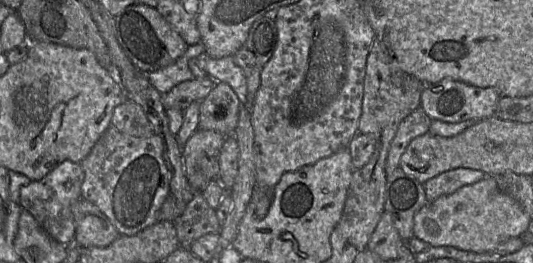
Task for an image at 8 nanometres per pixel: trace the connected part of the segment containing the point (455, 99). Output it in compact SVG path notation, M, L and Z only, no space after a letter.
M445 78L437 83L425 84L421 94L421 107L432 120L457 123L494 116L499 98L500 93L493 87L479 88L462 81Z

